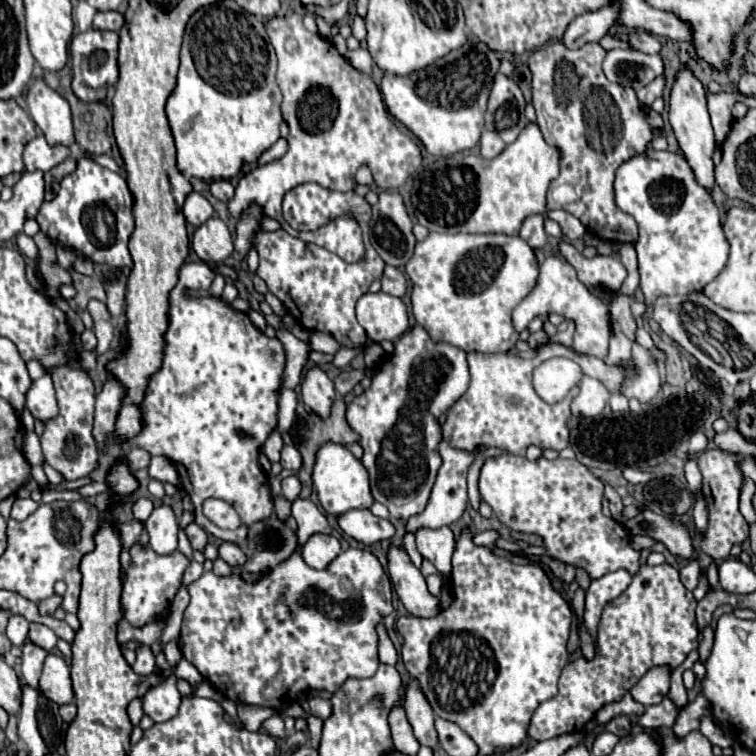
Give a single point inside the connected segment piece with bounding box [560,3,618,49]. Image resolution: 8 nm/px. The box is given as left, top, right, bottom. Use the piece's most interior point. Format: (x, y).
(589, 27)

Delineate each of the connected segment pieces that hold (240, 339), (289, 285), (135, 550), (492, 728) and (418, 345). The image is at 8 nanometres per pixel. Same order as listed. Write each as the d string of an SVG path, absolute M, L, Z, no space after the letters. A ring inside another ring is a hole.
M184 263L180 269L178 285L170 293L170 327L166 331L166 353L164 363L158 373L152 375L146 399L142 403L144 427L142 431L128 439L122 449L128 453L132 447L142 447L150 455L162 455L174 463L180 473L182 487L194 503L194 523L206 533L212 533L220 541L244 543L248 537L248 525L264 521L264 517L274 515L274 503L270 497L270 485L266 473L258 473L258 447L264 445L266 437L276 429L278 415L278 395L282 385L282 373L286 365L286 353L278 337L266 337L246 313L234 311L228 303L214 297L192 297L188 291L208 289L214 281L214 271L208 263ZM204 499L224 499L234 505L242 519L242 529L224 531L208 521L202 513Z
M356 195L354 217L362 227L366 241L366 259L362 259L360 263L346 263L318 245L304 243L298 237L288 235L284 229L272 233L262 231L256 237L256 251L260 255L260 265L256 273L266 281L268 289L284 303L294 321L308 331L324 331L332 335L340 345L348 347L366 343L366 331L356 321L354 307L356 301L364 293L368 293L370 283L382 279L382 271L386 265L382 257L370 247L370 205L360 195Z
M132 545L132 565L126 569L124 577L124 591L122 591L122 607L124 607L124 619L130 621L134 627L154 623L160 617L164 619L168 615L168 609L182 585L184 569L190 565L190 559L176 549L176 553L160 557L150 547Z
M466 531L456 543L452 557L452 605L432 619L412 615L400 617L396 629L404 637L404 665L408 673L420 681L434 713L460 725L460 729L472 737L480 755L494 755L520 747L538 705L558 693L558 677L568 663L566 641L572 609L564 597L554 591L542 567L514 565L512 561L494 555L490 547L476 547L472 535L472 531Z
M414 325L394 343L392 355L372 375L370 387L362 395L354 397L354 401L348 405L346 421L360 435L360 445L364 449L362 465L370 473L372 495L376 501L388 507L392 519L408 519L410 515L424 511L436 473L442 465L442 457L438 453L438 443L442 439L438 417L466 393L468 383L470 373L466 353L446 341L432 341L424 327Z

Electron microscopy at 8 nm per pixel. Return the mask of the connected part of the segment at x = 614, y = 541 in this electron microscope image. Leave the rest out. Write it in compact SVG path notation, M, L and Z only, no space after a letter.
M518 455L488 459L480 473L480 495L508 529L540 535L548 557L584 569L590 579L618 569L636 575L640 569L640 551L630 545L626 527L602 513L604 483L576 459L528 461Z

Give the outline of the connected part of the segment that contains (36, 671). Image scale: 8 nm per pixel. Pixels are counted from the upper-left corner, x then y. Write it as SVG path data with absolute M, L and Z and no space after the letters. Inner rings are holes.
M26 641L22 647L22 663L20 663L20 677L24 679L26 685L38 687L38 679L42 673L42 665L46 659L48 651L40 649L38 645Z

